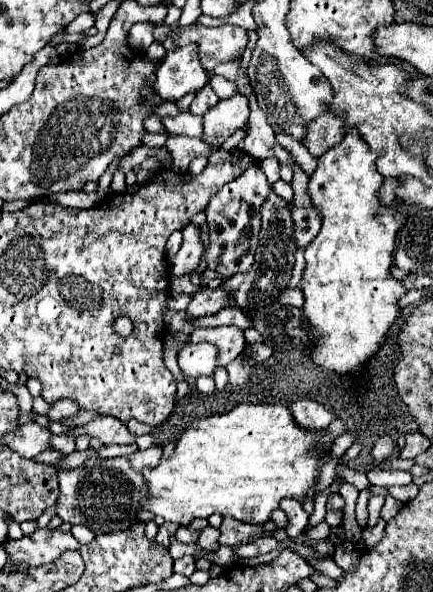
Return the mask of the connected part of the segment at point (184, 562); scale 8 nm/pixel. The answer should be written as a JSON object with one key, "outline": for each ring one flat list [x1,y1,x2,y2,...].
{"outline":[[185,555,173,562,173,572,179,572,183,576,191,576,195,572,195,559]]}

